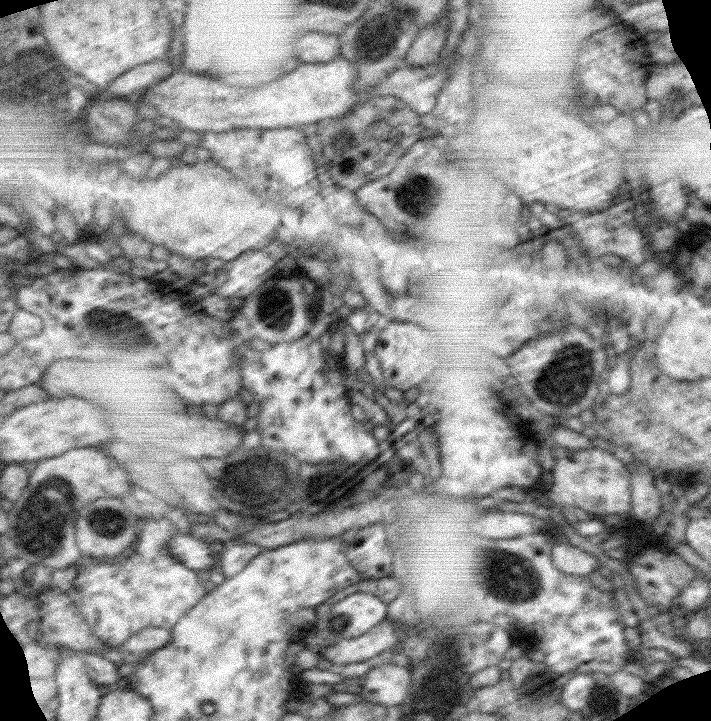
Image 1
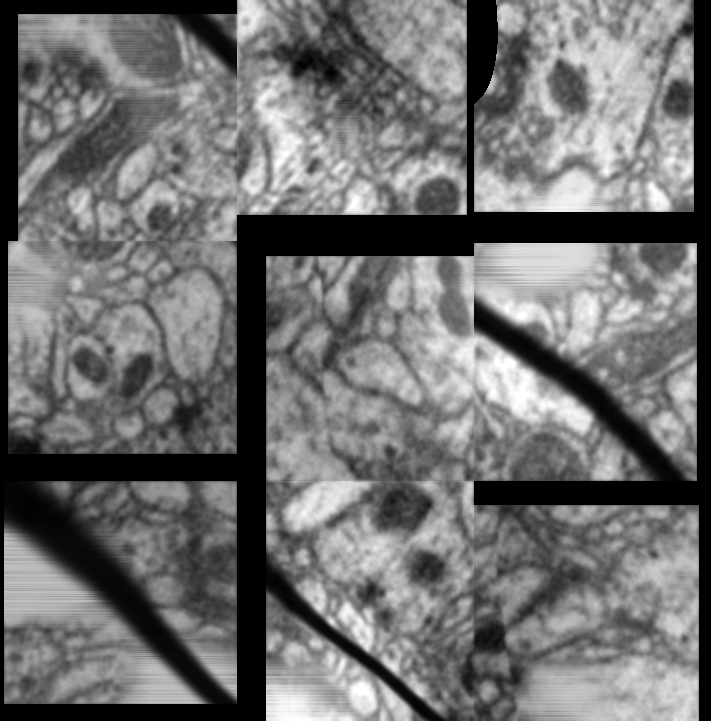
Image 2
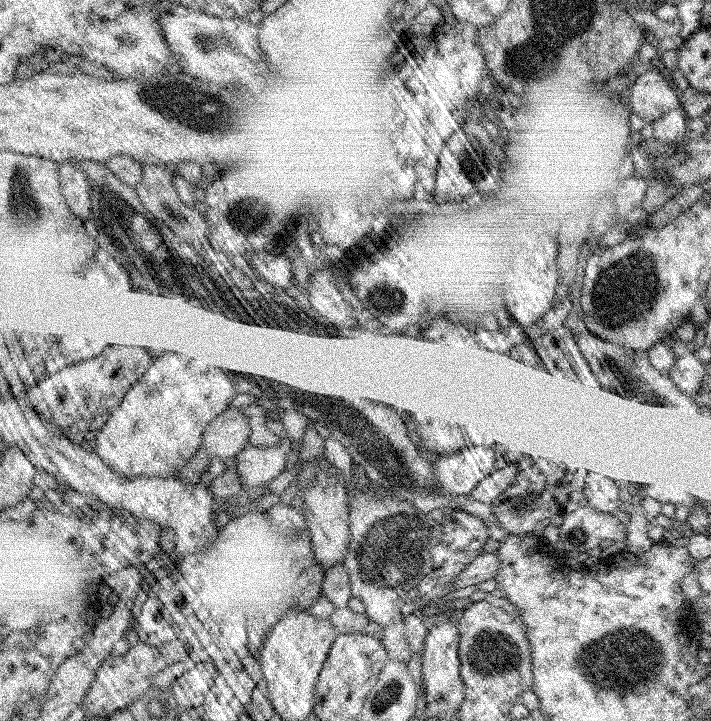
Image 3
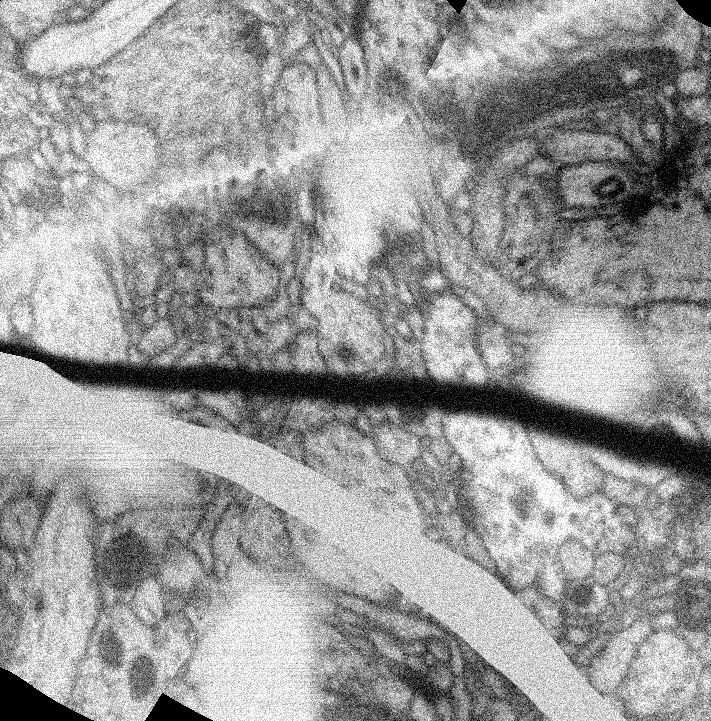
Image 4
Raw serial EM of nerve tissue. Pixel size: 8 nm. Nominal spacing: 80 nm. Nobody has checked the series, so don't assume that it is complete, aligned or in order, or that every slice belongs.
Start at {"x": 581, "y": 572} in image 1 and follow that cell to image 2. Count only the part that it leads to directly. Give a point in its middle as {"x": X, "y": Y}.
{"x": 361, "y": 697}

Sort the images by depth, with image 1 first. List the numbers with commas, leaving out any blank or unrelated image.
1, 4, 2, 3

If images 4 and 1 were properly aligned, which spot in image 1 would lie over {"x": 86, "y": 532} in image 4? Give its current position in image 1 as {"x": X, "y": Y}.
{"x": 415, "y": 33}

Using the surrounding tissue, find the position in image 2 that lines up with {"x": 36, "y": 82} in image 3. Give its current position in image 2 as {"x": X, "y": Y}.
{"x": 641, "y": 663}

